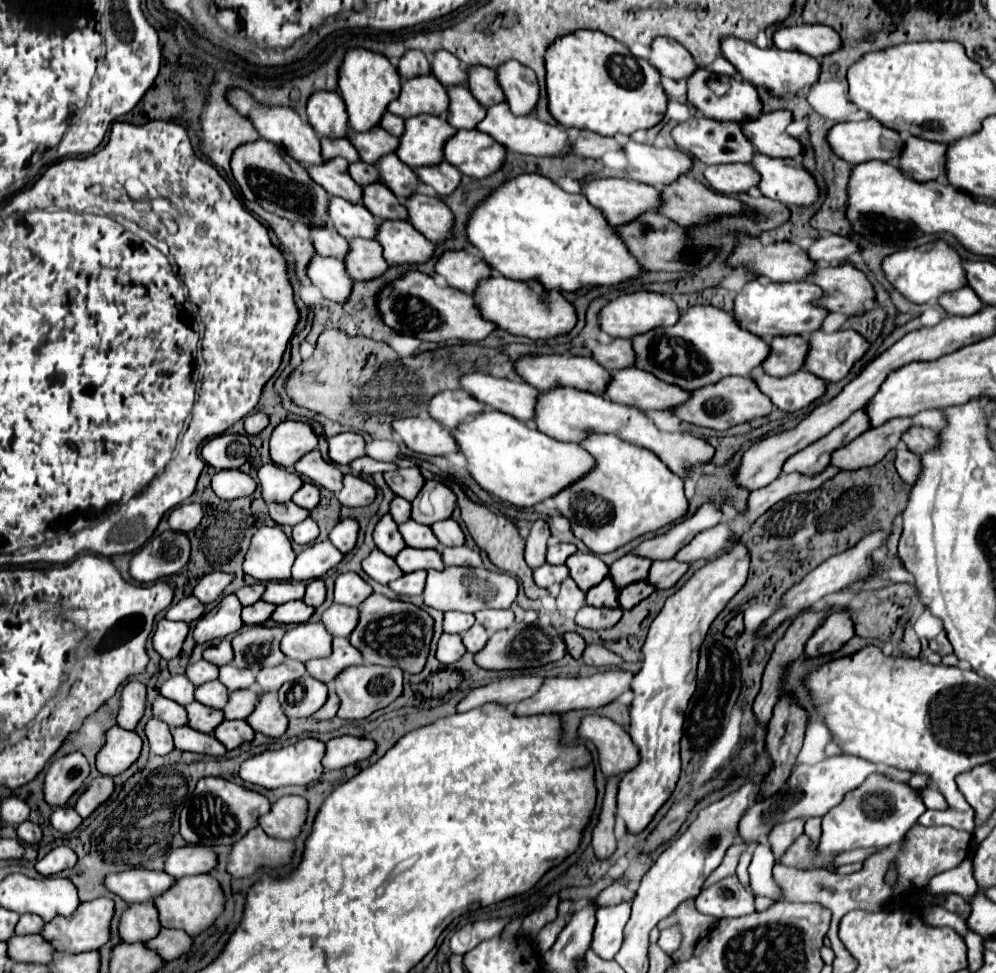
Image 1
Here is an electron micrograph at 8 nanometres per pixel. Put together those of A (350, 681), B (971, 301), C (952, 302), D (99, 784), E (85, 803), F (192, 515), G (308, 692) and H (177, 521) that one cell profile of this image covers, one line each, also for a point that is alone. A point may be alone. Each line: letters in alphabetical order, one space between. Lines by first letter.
A
B C
D E
F H
G

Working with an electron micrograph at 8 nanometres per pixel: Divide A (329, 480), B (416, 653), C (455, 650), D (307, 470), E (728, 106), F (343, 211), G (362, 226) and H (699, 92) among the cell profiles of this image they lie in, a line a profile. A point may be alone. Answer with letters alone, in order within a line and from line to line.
A D
B
C
E H
F G

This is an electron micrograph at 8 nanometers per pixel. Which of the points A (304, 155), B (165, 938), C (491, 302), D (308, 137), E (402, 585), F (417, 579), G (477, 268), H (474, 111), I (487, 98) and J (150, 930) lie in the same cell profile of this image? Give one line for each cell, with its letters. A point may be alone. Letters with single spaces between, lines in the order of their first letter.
A D
B
C
E F
G
H
I
J

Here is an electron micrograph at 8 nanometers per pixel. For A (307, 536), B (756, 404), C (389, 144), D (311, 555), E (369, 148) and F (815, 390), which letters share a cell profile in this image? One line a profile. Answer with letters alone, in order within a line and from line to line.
A
B
C E
D
F

